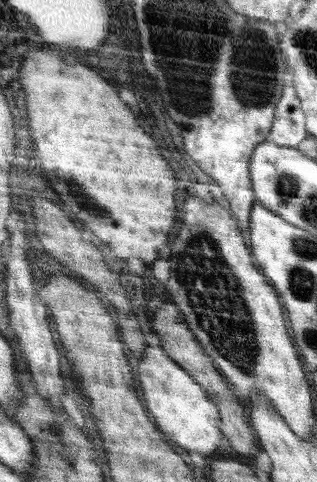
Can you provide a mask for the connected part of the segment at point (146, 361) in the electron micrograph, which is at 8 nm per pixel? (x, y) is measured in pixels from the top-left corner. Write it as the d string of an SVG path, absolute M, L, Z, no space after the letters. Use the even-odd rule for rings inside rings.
M160 347L147 348L140 354L138 372L144 401L148 410L156 414L156 422L160 422L160 430L172 438L180 448L194 450L198 454L212 454L222 446L222 432L220 432L219 407L207 394L203 386L196 382L195 377L184 371Z

